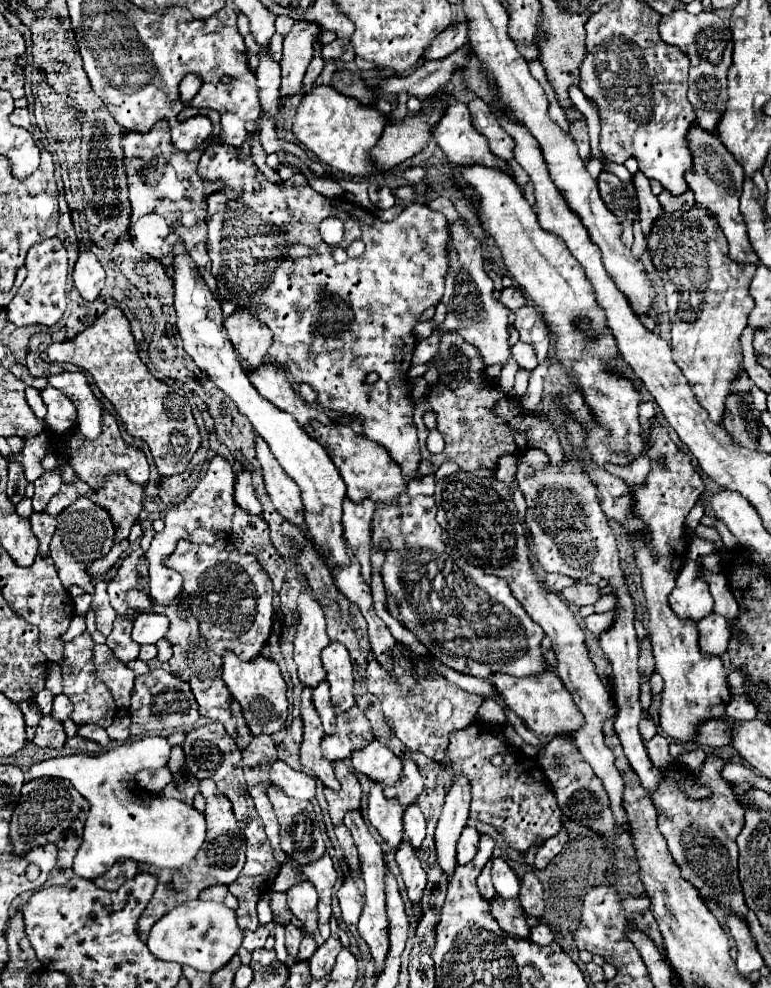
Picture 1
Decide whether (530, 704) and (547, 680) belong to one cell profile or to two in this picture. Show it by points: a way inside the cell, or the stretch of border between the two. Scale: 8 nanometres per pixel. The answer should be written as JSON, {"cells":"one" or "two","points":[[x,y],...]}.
{"cells":"one","points":[[538,692]]}

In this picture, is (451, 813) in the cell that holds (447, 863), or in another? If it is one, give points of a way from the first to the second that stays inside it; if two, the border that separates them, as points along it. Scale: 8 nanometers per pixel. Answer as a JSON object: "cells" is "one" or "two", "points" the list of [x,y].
{"cells":"one","points":[[447,838]]}

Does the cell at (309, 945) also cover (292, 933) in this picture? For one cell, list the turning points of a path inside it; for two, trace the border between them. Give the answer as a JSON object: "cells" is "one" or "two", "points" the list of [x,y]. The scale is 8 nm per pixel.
{"cells":"two","points":[[294,960],[299,953],[299,946],[302,942],[303,932]]}

